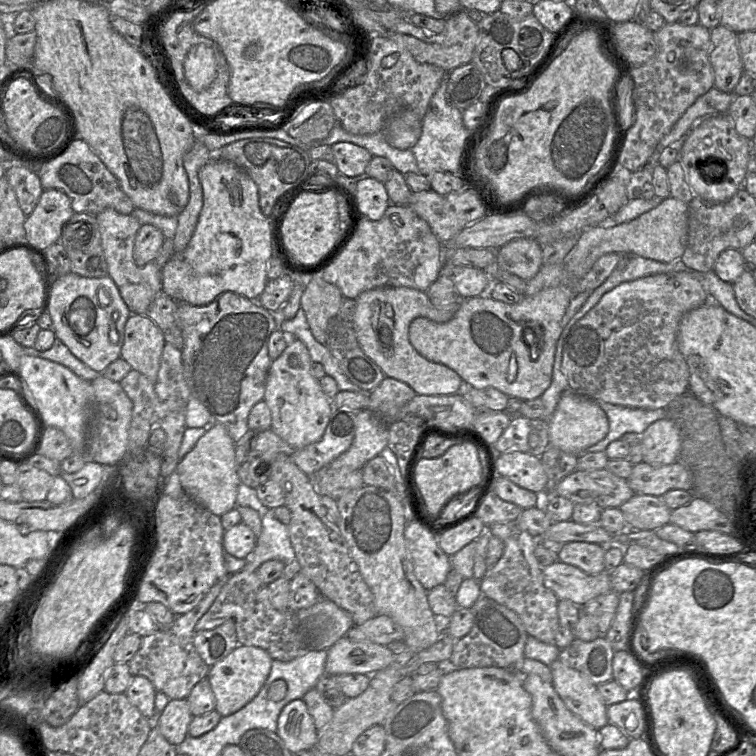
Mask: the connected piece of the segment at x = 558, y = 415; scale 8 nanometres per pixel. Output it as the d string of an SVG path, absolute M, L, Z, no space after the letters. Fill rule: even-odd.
M567 391L561 395L555 411L548 419L550 445L565 452L579 455L607 435L609 422L605 412L595 400Z

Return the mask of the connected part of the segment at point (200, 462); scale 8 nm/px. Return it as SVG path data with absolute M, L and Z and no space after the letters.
M215 423L180 460L175 471L186 494L213 514L221 517L236 507L241 482L236 471L235 443L222 424Z

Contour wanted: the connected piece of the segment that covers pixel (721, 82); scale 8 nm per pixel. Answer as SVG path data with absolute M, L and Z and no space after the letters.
M719 24L710 30L710 38L714 87L722 92L734 92L744 72L737 33Z

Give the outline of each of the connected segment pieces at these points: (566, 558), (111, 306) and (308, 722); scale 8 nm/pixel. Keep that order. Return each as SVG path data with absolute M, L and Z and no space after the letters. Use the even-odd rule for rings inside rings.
M572 541L563 544L557 559L587 574L596 575L605 570L605 550L606 546L598 543Z
M70 272L56 276L47 311L54 325L56 338L91 369L102 373L110 363L120 358L125 324L131 313L109 275L86 278Z
M302 699L291 701L282 709L276 733L291 753L317 746L317 730Z

